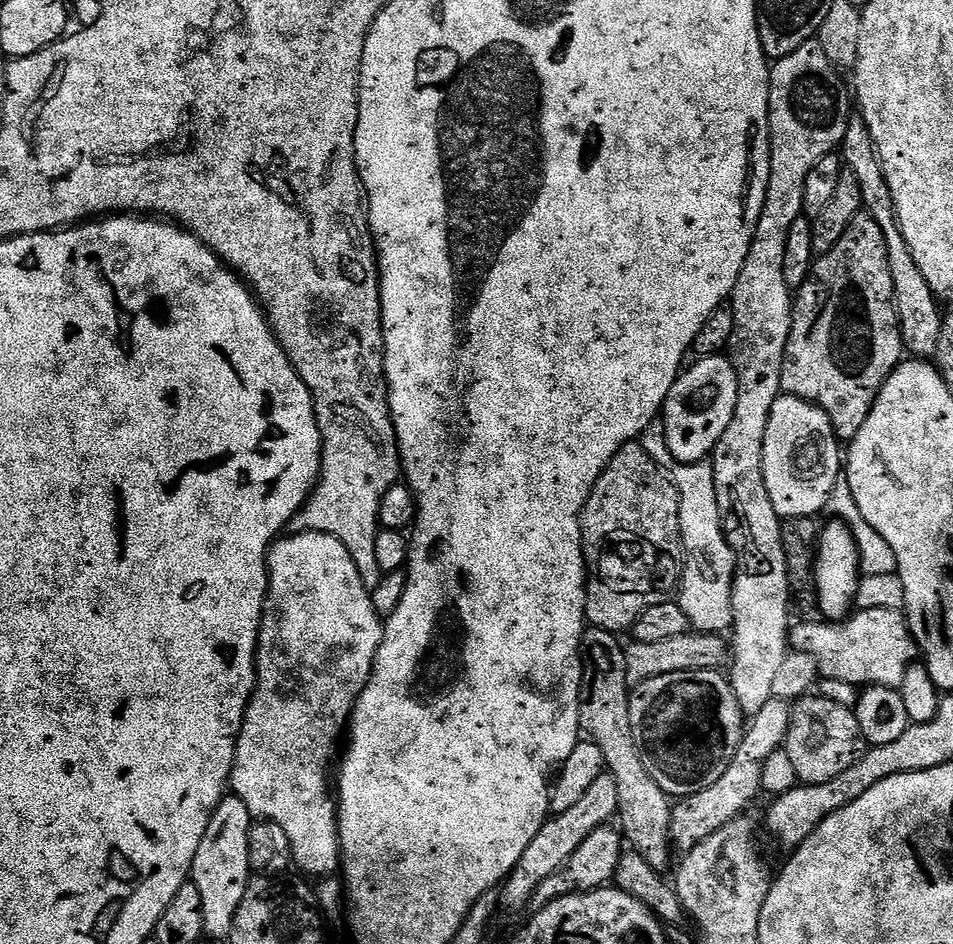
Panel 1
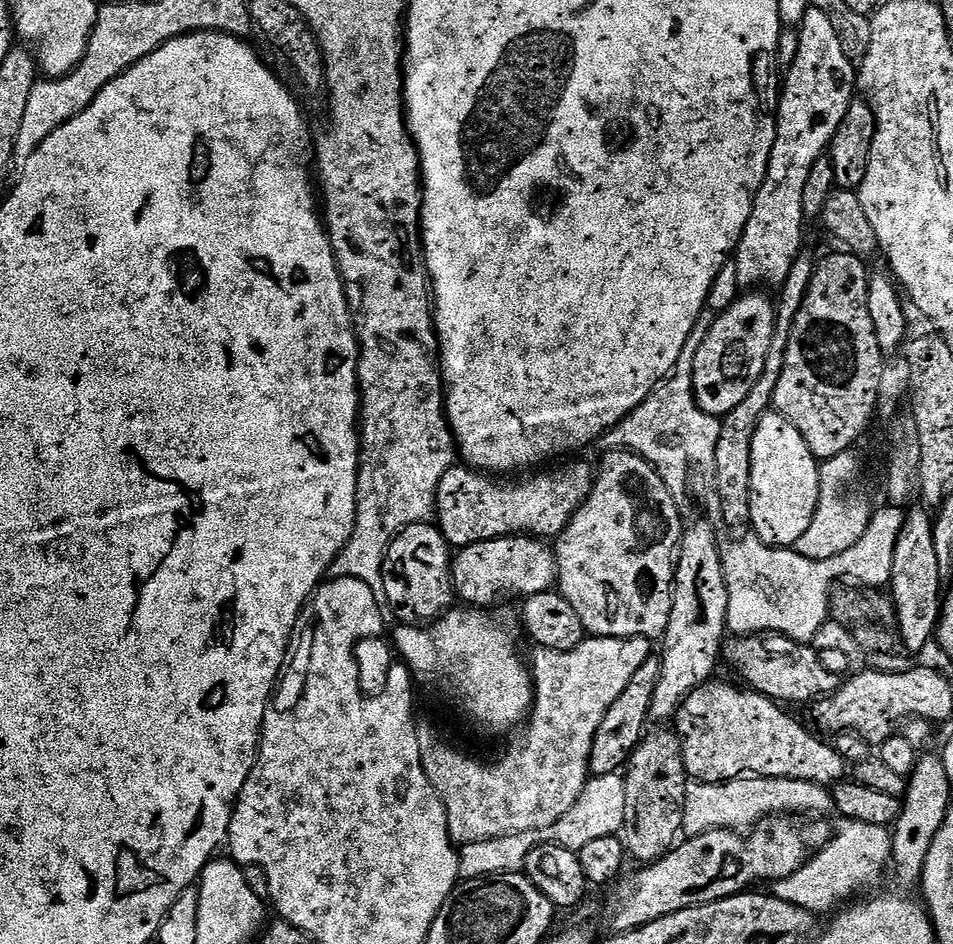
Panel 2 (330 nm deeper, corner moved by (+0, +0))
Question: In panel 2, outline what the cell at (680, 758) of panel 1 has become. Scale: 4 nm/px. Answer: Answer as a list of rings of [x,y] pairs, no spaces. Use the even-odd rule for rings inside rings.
[[[716,683],[695,688],[681,700],[674,717],[685,770],[693,781],[722,784],[751,774],[756,778],[835,786],[845,779],[839,750],[823,744],[815,731],[807,732],[794,717],[783,712],[785,709],[777,701],[755,690]]]

